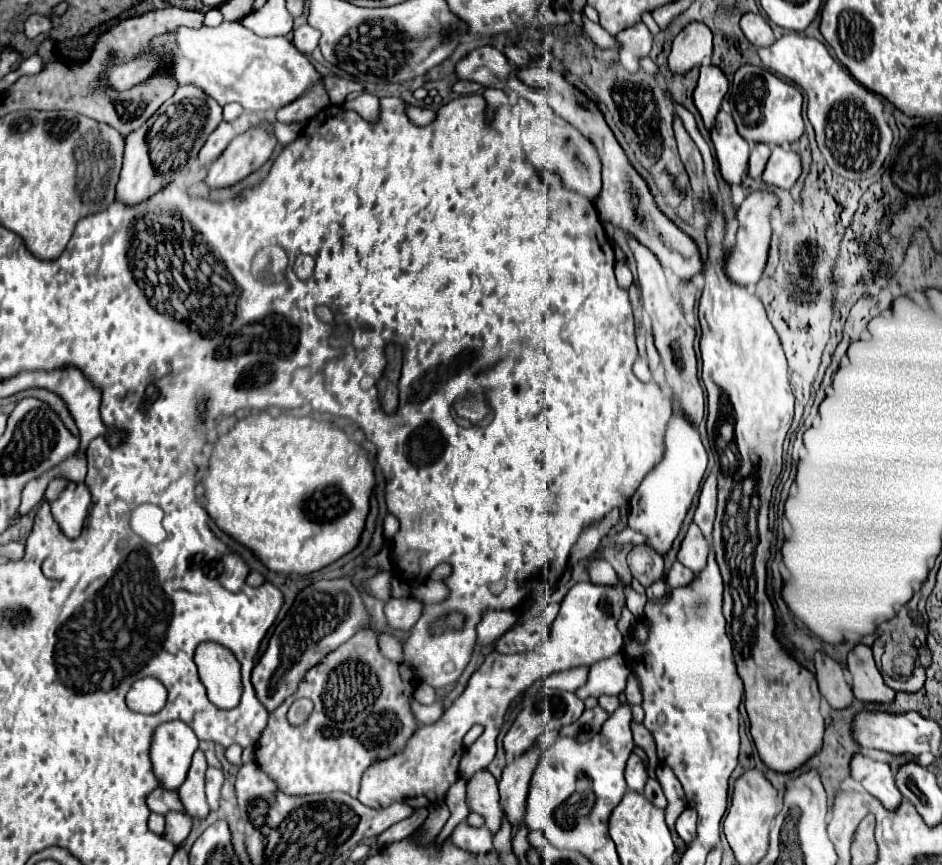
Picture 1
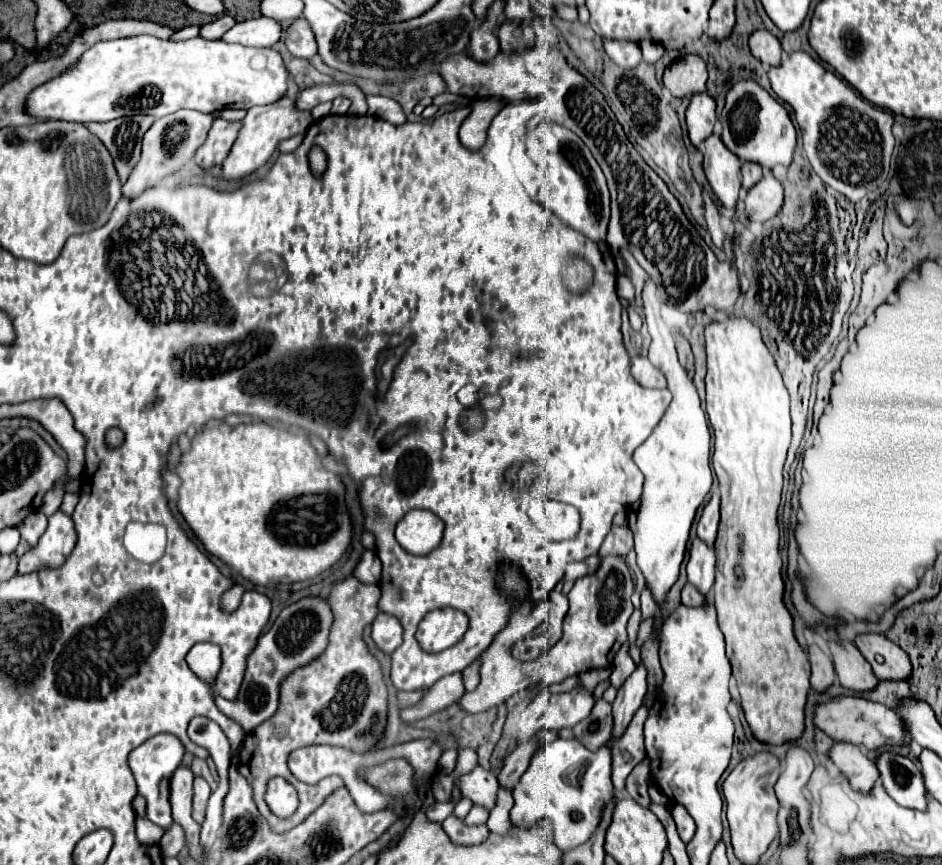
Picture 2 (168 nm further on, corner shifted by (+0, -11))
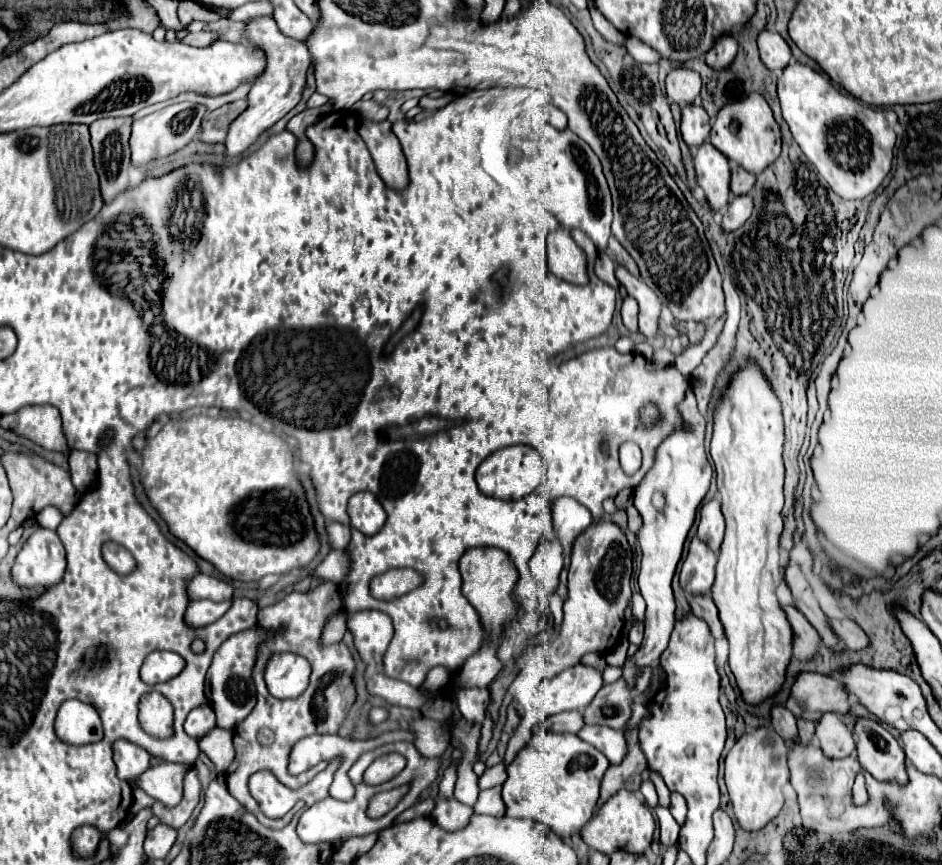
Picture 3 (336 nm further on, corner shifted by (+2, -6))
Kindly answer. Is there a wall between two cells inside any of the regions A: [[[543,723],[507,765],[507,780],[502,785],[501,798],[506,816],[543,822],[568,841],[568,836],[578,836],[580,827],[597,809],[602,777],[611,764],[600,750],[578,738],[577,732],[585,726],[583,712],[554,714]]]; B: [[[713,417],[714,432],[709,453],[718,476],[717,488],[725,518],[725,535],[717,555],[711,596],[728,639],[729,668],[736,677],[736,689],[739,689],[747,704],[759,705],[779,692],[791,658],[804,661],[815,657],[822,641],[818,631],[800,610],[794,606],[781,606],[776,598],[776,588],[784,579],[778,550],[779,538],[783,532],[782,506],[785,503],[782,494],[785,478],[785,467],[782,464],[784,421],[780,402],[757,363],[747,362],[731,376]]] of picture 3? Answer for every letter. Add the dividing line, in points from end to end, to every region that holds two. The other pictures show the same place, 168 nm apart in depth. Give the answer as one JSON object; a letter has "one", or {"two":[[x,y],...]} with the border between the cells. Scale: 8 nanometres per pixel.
{"A":{"two":[[543,724],[555,731],[568,731],[576,734]]},"B":{"two":[[781,606],[791,627],[791,654],[793,656]]}}

